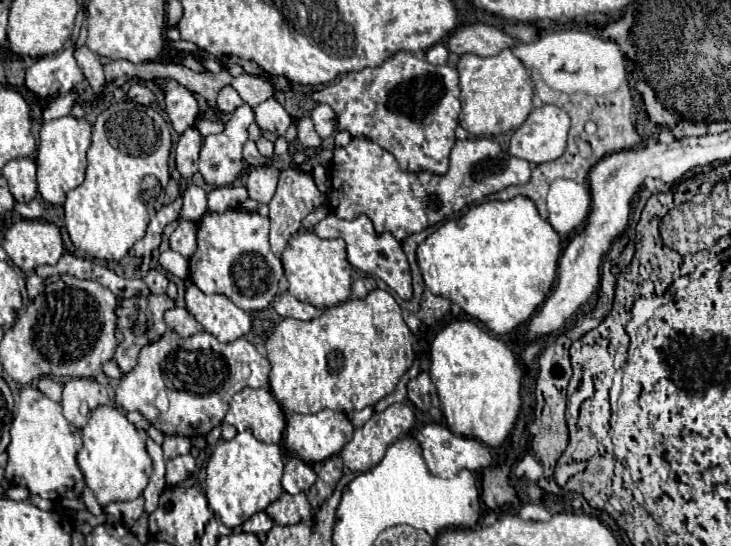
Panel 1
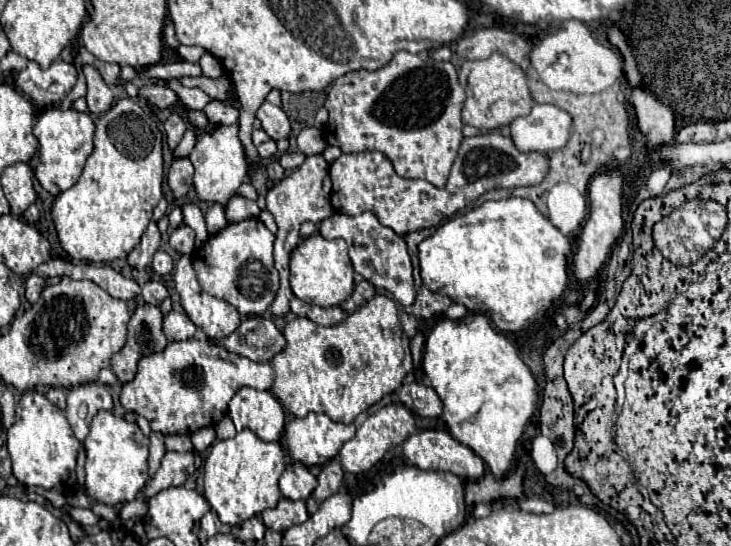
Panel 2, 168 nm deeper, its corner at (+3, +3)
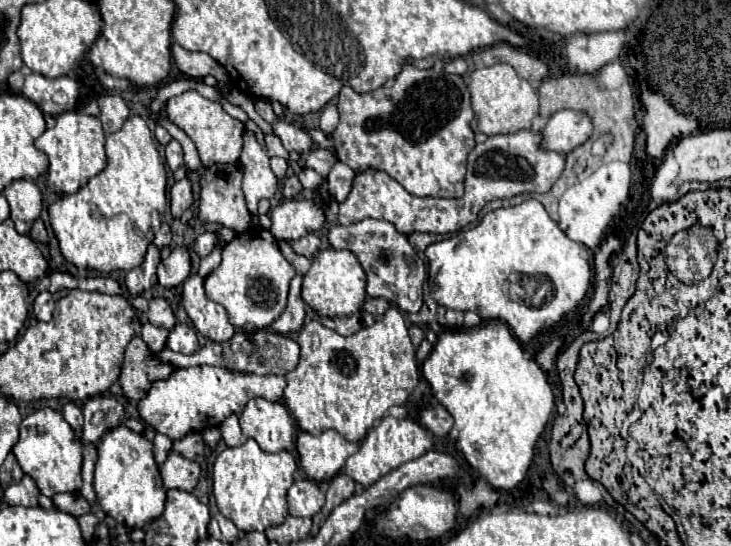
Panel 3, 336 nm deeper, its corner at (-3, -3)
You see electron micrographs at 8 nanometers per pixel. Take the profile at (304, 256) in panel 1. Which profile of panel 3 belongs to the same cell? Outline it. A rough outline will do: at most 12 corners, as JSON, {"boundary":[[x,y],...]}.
{"boundary":[[351,250],[313,256],[301,298],[319,316],[351,316],[365,272]]}

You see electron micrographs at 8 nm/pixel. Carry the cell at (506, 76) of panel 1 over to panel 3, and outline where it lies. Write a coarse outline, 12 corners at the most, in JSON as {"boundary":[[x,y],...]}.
{"boundary":[[509,64],[473,70],[475,130],[529,130],[537,90]]}

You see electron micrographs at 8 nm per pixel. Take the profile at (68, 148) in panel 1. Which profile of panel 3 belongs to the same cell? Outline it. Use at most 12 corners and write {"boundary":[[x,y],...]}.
{"boundary":[[63,112],[35,140],[47,184],[75,194],[105,168],[97,116]]}

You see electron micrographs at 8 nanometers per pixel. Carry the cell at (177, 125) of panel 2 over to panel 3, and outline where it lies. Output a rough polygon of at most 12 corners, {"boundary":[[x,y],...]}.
{"boundary":[[177,140],[165,148],[165,158],[171,170],[183,164],[183,150]]}

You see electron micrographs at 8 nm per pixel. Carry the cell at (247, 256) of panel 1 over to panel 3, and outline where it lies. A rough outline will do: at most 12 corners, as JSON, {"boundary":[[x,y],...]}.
{"boundary":[[269,230],[237,234],[205,278],[235,328],[287,306],[295,268]]}

